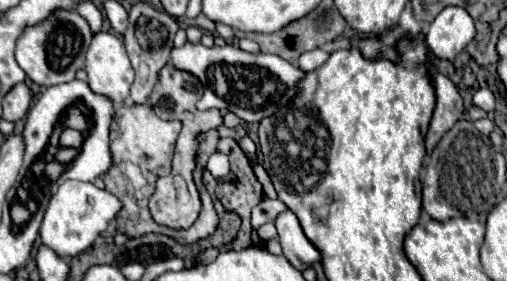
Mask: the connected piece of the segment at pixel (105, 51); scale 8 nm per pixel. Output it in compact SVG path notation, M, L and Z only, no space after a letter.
M97 32L93 36L85 70L93 92L105 94L117 104L129 96L129 88L133 84L133 68L123 40L115 34Z

